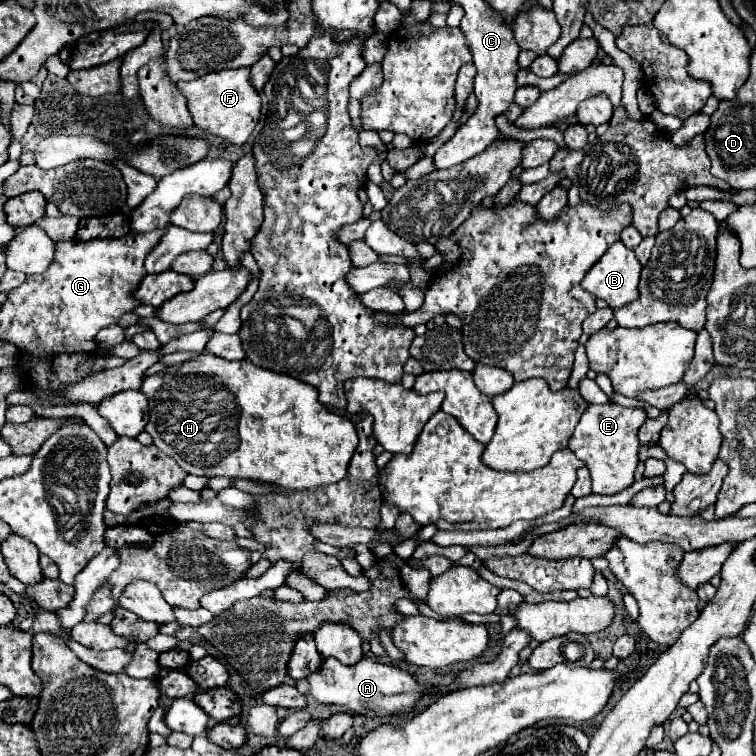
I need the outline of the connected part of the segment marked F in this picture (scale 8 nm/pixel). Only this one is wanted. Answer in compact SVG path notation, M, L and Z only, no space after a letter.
M249 67L245 69L223 69L219 73L207 73L193 81L177 83L177 87L183 91L183 95L189 101L189 111L193 115L193 121L199 129L219 135L229 143L243 145L255 125L259 123L261 115L261 97L255 91L249 75Z

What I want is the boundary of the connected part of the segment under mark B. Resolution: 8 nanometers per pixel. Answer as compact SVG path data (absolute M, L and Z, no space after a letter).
M621 241L615 243L615 249L609 249L585 275L585 279L581 281L581 287L589 293L593 293L597 299L607 301L607 305L611 309L615 307L623 307L631 301L635 301L639 297L639 277L641 277L641 263L635 259L635 253L631 249L627 249Z

